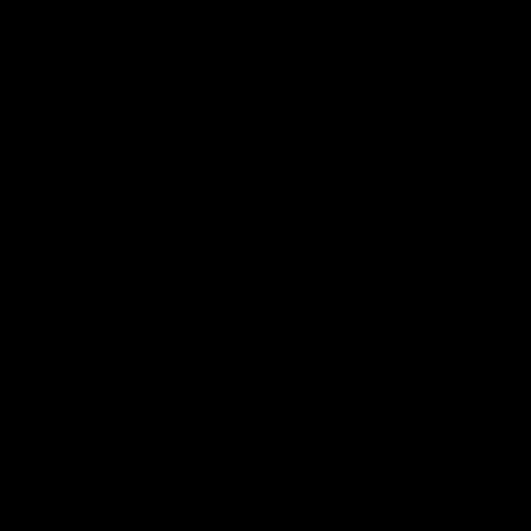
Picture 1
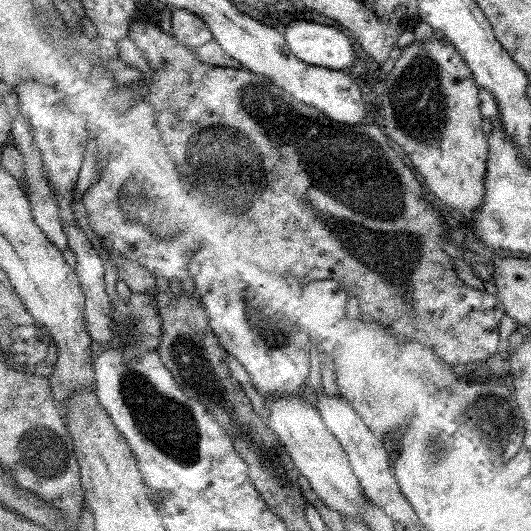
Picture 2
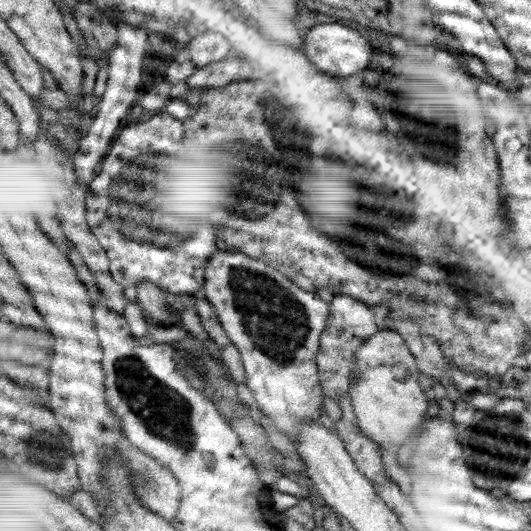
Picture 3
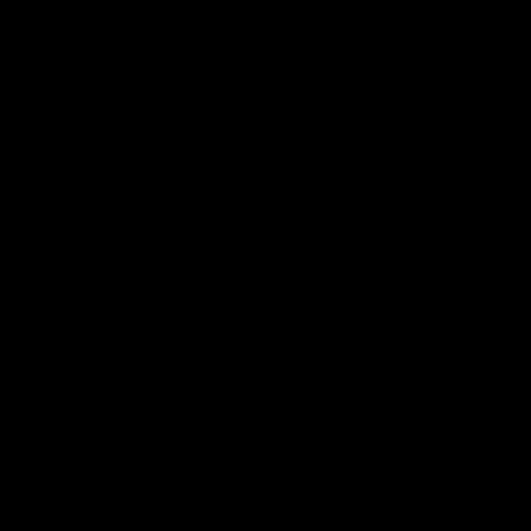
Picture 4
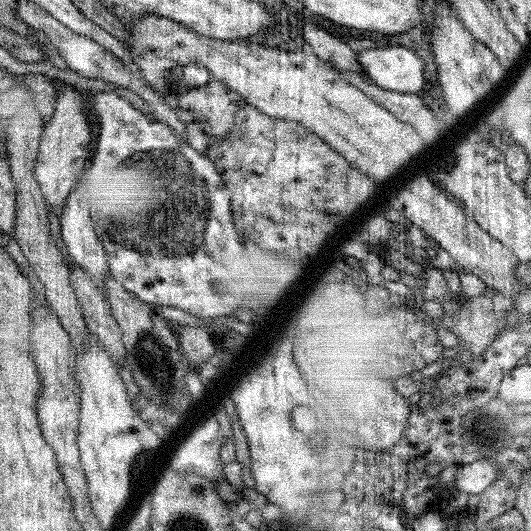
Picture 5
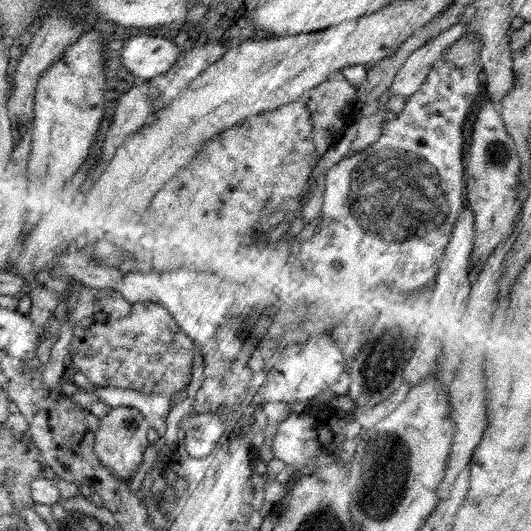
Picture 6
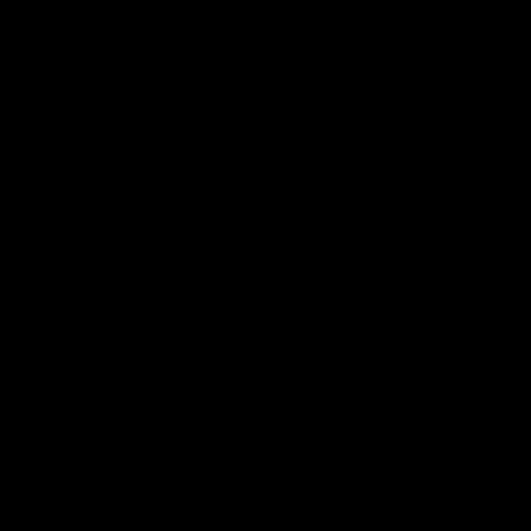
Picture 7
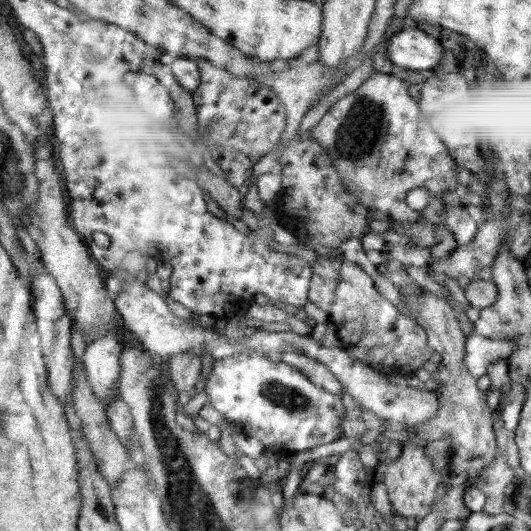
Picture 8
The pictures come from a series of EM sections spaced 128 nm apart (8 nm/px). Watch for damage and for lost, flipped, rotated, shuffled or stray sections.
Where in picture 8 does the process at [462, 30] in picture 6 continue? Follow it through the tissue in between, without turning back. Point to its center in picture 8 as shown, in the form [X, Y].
[150, 96]

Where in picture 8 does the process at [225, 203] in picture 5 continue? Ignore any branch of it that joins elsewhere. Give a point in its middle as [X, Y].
[118, 181]

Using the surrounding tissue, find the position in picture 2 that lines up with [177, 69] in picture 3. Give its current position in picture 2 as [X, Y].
[160, 54]

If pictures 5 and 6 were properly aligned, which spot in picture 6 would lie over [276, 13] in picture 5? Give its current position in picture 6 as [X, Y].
[275, 4]

